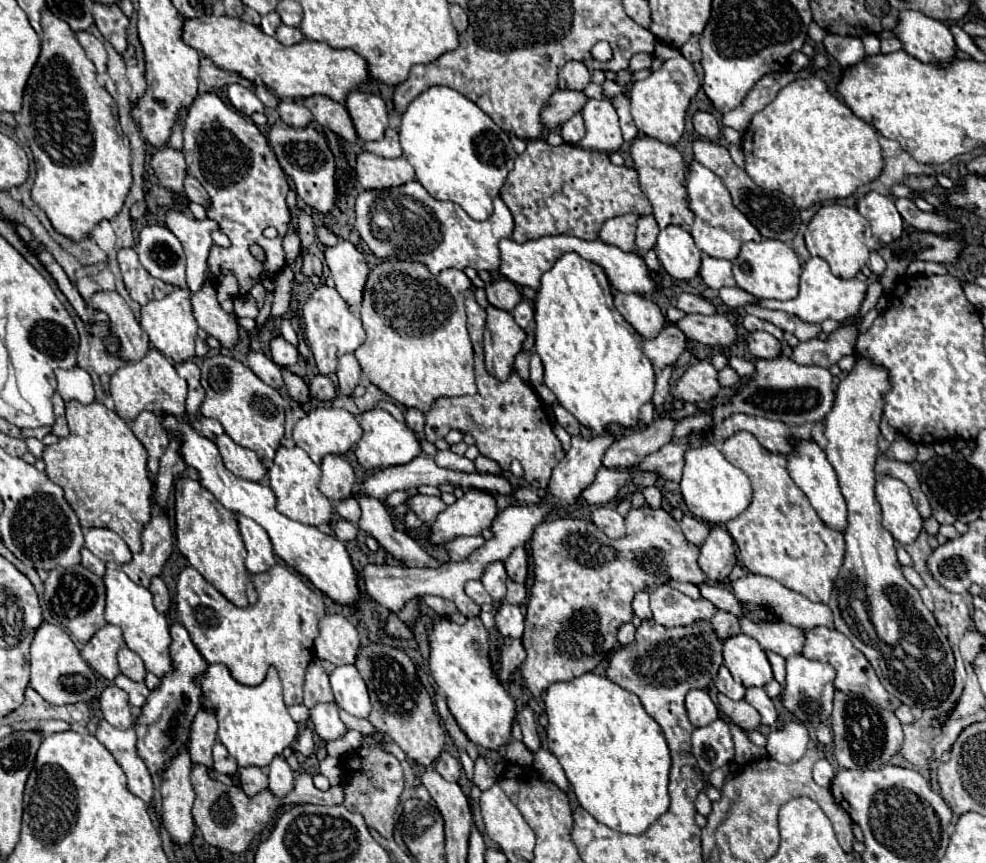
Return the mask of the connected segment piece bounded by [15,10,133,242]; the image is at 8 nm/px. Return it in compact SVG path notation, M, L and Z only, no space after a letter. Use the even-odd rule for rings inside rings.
M51 10L43 12L41 26L41 56L29 76L23 96L23 108L15 114L15 120L27 136L27 144L33 152L37 168L37 178L31 190L33 202L47 214L59 234L71 238L73 242L81 242L81 238L87 238L101 220L113 220L115 214L119 214L119 210L123 208L133 182L129 140L121 140L121 136L117 134L117 120L113 114L115 100L95 80L95 66L91 66L91 60L83 54L75 32L67 26L67 22L55 18Z

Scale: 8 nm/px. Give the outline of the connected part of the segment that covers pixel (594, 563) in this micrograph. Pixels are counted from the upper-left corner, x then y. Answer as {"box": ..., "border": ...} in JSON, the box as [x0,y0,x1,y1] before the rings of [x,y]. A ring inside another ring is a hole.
{"box":[519,504,707,696],"border":[[[643,504],[641,508],[631,508],[627,514],[627,534],[623,538],[611,540],[593,522],[581,518],[559,518],[545,520],[535,528],[531,538],[533,556],[533,586],[527,602],[525,634],[523,646],[527,652],[525,662],[519,666],[527,688],[533,696],[541,696],[553,682],[563,682],[575,678],[575,674],[585,674],[593,670],[603,658],[611,654],[617,644],[617,628],[623,622],[631,622],[633,610],[631,600],[639,590],[653,590],[669,580],[703,584],[707,578],[697,566],[699,548],[689,546],[679,524],[663,508],[651,508]]]}

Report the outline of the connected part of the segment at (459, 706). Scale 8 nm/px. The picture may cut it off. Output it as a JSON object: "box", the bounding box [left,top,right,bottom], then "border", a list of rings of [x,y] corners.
{"box":[429,618,515,752],"border":[[[441,618],[435,622],[431,634],[431,658],[429,668],[437,686],[445,694],[447,706],[467,734],[471,742],[487,752],[503,752],[503,748],[511,742],[511,724],[515,720],[515,700],[507,692],[505,686],[499,684],[495,672],[491,670],[489,660],[489,644],[487,644],[487,628],[481,618],[467,620],[467,624],[459,626],[455,622],[447,622]]]}

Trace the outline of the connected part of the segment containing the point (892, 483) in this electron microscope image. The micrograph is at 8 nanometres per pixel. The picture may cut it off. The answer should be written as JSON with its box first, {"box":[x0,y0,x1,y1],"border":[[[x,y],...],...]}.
{"box":[875,476,923,544],"border":[[[881,476],[875,484],[875,496],[883,510],[883,526],[899,544],[911,544],[923,528],[923,518],[911,500],[907,484]]]}

